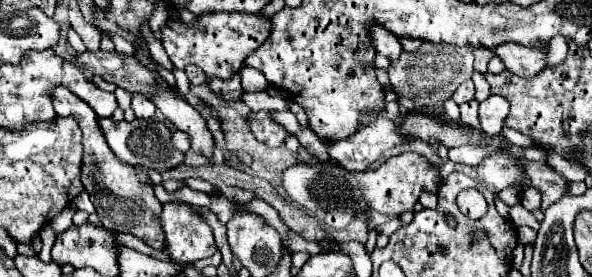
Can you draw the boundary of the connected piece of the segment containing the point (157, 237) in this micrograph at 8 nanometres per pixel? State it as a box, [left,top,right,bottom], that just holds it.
[51,86,163,250]

